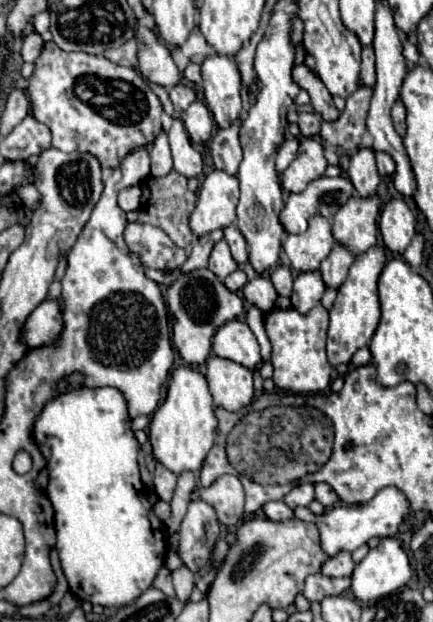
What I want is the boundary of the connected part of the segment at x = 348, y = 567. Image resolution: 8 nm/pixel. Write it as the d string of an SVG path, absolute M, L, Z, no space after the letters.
M338 552L336 556L332 556L324 566L322 566L322 574L324 576L350 576L354 570L354 560L350 556L350 552Z

